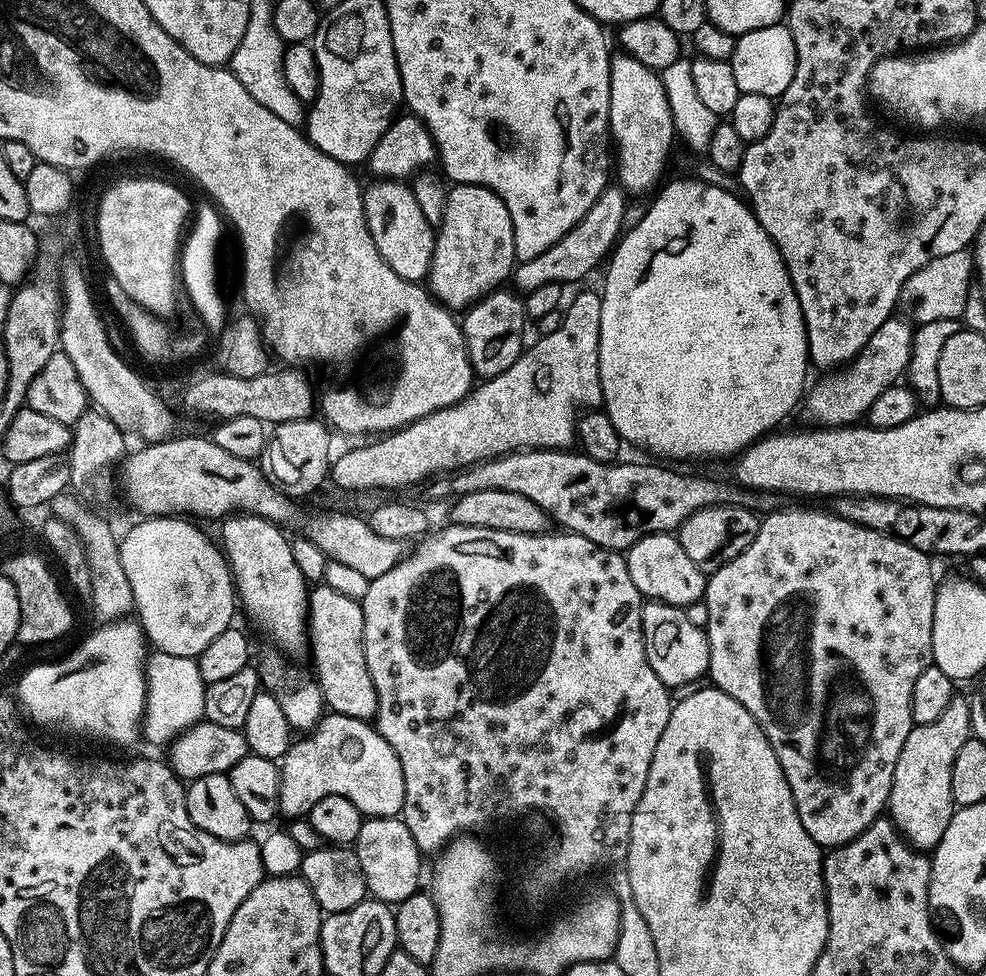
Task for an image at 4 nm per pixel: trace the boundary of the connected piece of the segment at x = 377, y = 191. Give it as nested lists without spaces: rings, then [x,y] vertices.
[[[376,178],[368,189],[363,189],[362,197],[366,226],[374,238],[374,246],[378,246],[378,254],[382,254],[390,270],[394,270],[394,274],[403,280],[413,282],[427,277],[434,238],[428,219],[422,214],[422,206],[418,206],[418,198],[414,198],[411,187],[396,178]]]

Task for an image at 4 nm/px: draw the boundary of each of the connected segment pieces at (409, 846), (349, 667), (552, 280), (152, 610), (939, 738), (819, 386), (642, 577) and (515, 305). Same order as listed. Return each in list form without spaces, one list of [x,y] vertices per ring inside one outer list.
[[[370,816],[360,821],[358,838],[354,842],[358,866],[362,866],[362,878],[369,893],[375,899],[395,906],[410,898],[421,887],[420,847],[414,842],[414,834],[400,816]]]
[[[325,582],[317,583],[308,593],[306,640],[310,648],[312,644],[312,664],[316,667],[314,679],[320,685],[325,705],[333,712],[341,712],[359,720],[371,721],[375,717],[378,707],[378,694],[374,690],[374,682],[370,678],[370,670],[366,666],[364,615],[362,614],[361,601],[339,593],[338,590],[332,589]]]
[[[619,186],[605,188],[596,200],[596,205],[561,240],[554,242],[550,250],[542,250],[538,258],[522,260],[515,265],[514,281],[516,280],[517,284],[515,287],[521,293],[527,294],[538,290],[538,286],[560,284],[565,282],[564,280],[580,280],[587,272],[594,271],[596,263],[600,259],[603,261],[611,253],[614,243],[625,227],[624,199],[626,199],[626,193],[623,188]]]
[[[152,514],[140,518],[125,536],[119,537],[120,557],[122,570],[126,570],[130,582],[134,616],[144,629],[147,643],[161,652],[194,658],[216,634],[233,623],[236,608],[238,612],[238,597],[232,569],[221,545],[217,541],[215,544],[198,525],[182,517],[180,514]]]
[[[960,694],[953,695],[934,722],[912,727],[893,766],[886,812],[896,831],[917,850],[935,848],[952,817],[954,801],[950,790],[950,770],[962,742],[970,736],[969,707],[967,699],[964,701]]]
[[[890,318],[874,330],[874,334],[862,346],[862,350],[851,362],[839,370],[829,371],[816,385],[807,389],[802,400],[802,412],[809,416],[816,426],[852,426],[865,415],[868,407],[882,394],[882,390],[891,388],[905,373],[908,358],[912,353],[913,325],[907,319]]]
[[[653,532],[651,536],[643,536],[631,548],[627,549],[626,559],[630,578],[634,578],[634,586],[638,586],[641,597],[661,604],[689,606],[704,595],[706,572],[703,567],[690,562],[686,550],[682,550],[679,539],[666,532]]]
[[[493,290],[488,295],[481,296],[462,316],[462,331],[468,360],[472,364],[473,373],[480,378],[497,376],[510,366],[514,366],[514,362],[526,347],[526,339],[524,340],[526,313],[523,299],[515,291],[512,291],[513,293],[504,291]]]

